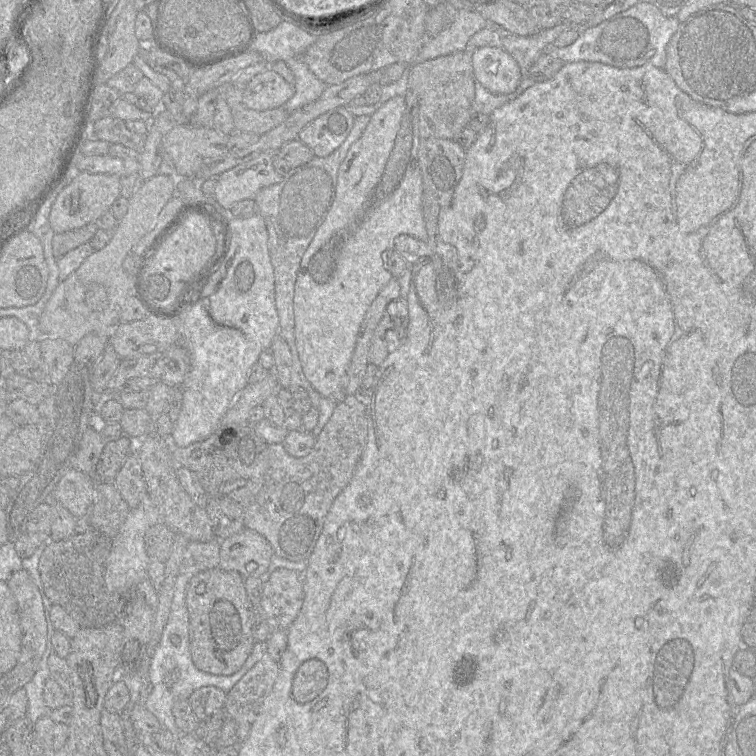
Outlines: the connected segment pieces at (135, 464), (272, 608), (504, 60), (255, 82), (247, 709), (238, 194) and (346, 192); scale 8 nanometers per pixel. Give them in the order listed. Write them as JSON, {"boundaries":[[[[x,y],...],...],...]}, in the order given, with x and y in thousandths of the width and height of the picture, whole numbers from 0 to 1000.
{"boundaries":[[[[180,595],[168,603],[149,639],[172,673],[180,672],[192,656],[197,656]]],[[[370,751],[349,765],[345,808],[358,835],[380,833],[401,798],[401,758]]],[[[642,61],[626,67],[627,102],[652,124],[683,119],[690,99],[683,79],[660,61]]],[[[356,90],[331,107],[321,122],[321,138],[337,147],[372,143],[389,123],[389,114]]],[[[352,862],[300,917],[295,938],[300,950],[313,959],[316,983],[329,972],[349,926],[358,917],[368,881],[369,877]]],[[[347,202],[327,216],[317,217],[286,235],[283,262],[299,278],[320,266],[336,265],[340,255],[376,235],[361,221],[364,204]]],[[[545,119],[522,127],[489,153],[476,183],[464,192],[447,224],[442,267],[399,339],[388,396],[390,451],[401,493],[426,525],[451,530],[458,495],[471,458],[472,443],[485,410],[520,368],[513,343],[525,312],[537,310],[566,317],[558,278],[560,242],[553,220],[553,134]]]]}

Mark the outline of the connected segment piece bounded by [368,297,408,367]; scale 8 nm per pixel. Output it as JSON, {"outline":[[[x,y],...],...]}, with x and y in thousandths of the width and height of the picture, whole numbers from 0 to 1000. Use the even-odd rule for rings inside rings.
{"outline":[[[534,394],[516,399],[495,437],[487,464],[487,479],[501,485],[520,463],[521,452],[534,448],[540,431],[540,403]]]}

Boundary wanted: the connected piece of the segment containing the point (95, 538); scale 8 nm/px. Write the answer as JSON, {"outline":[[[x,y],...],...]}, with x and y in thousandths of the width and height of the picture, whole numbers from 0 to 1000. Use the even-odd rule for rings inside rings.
{"outline":[[[126,698],[79,714],[63,716],[52,742],[61,788],[83,803],[107,831],[131,831],[160,820],[172,788],[148,786],[139,771],[140,742],[148,712]]]}

